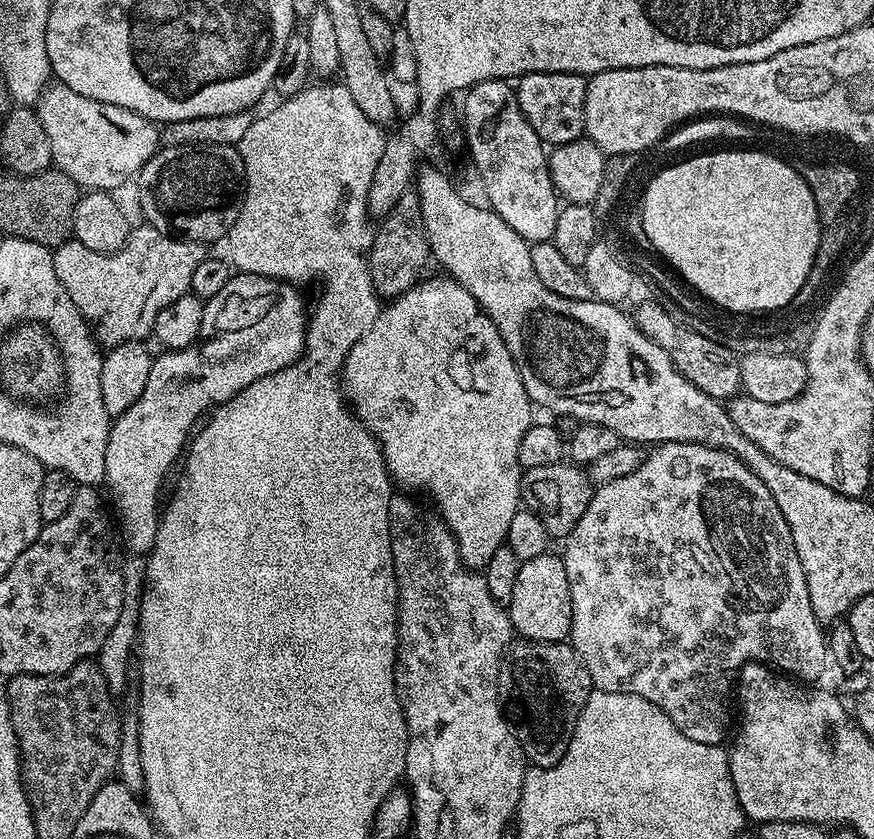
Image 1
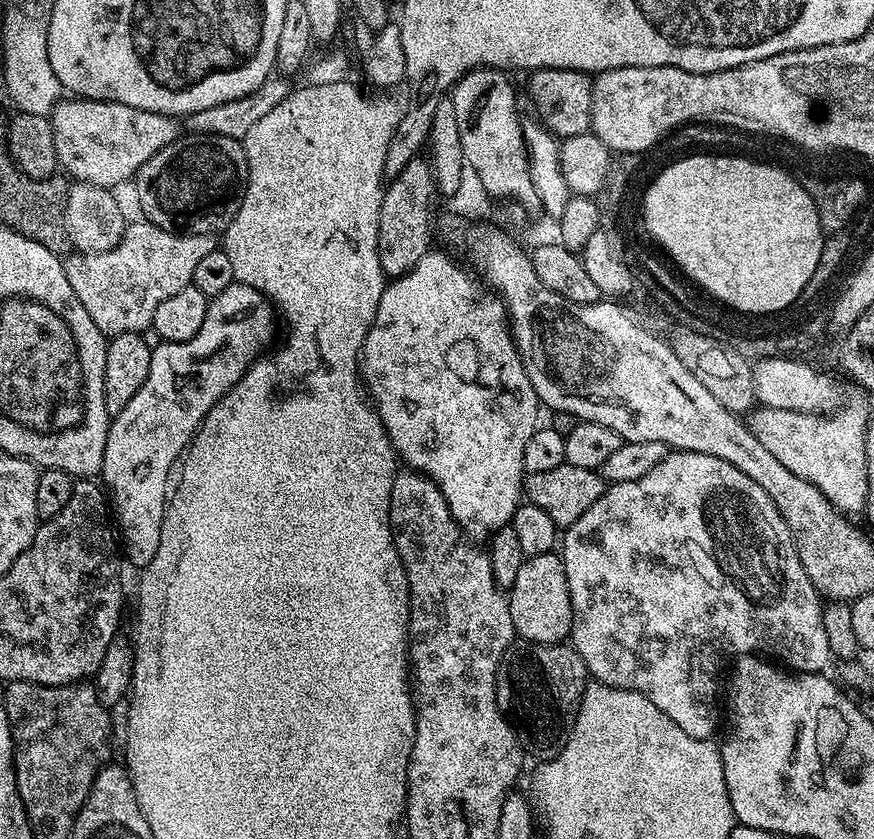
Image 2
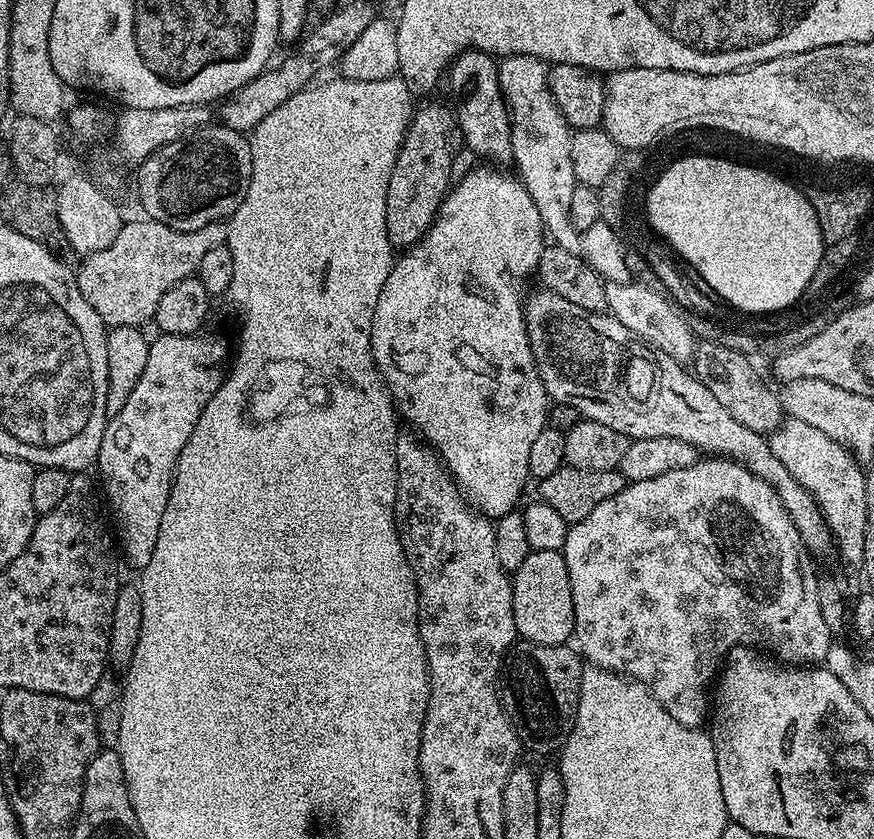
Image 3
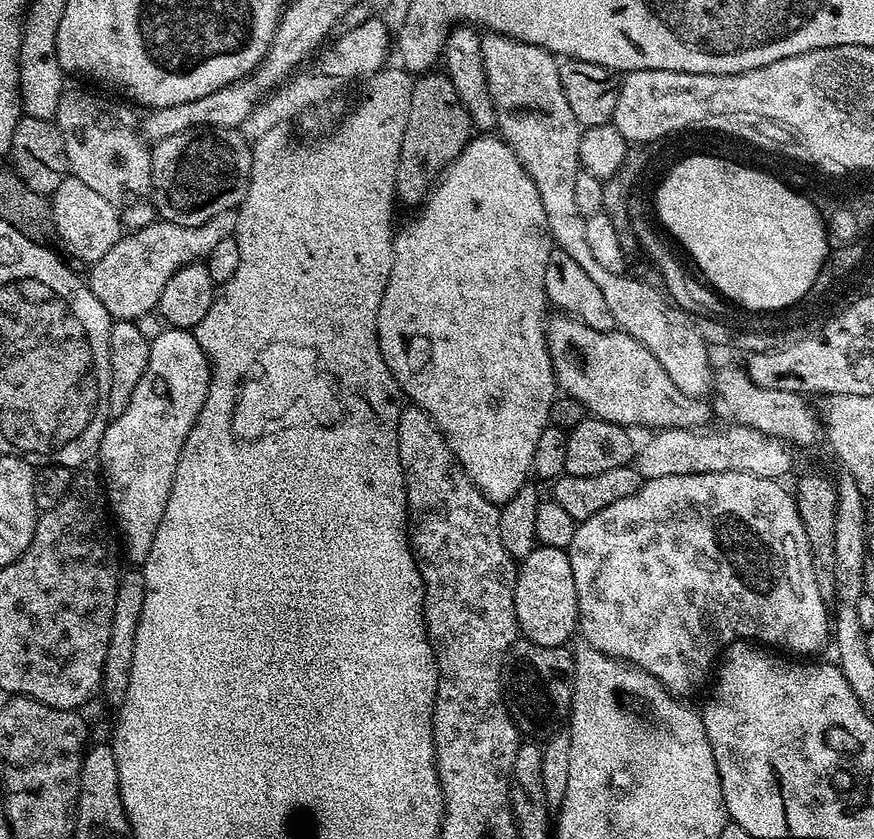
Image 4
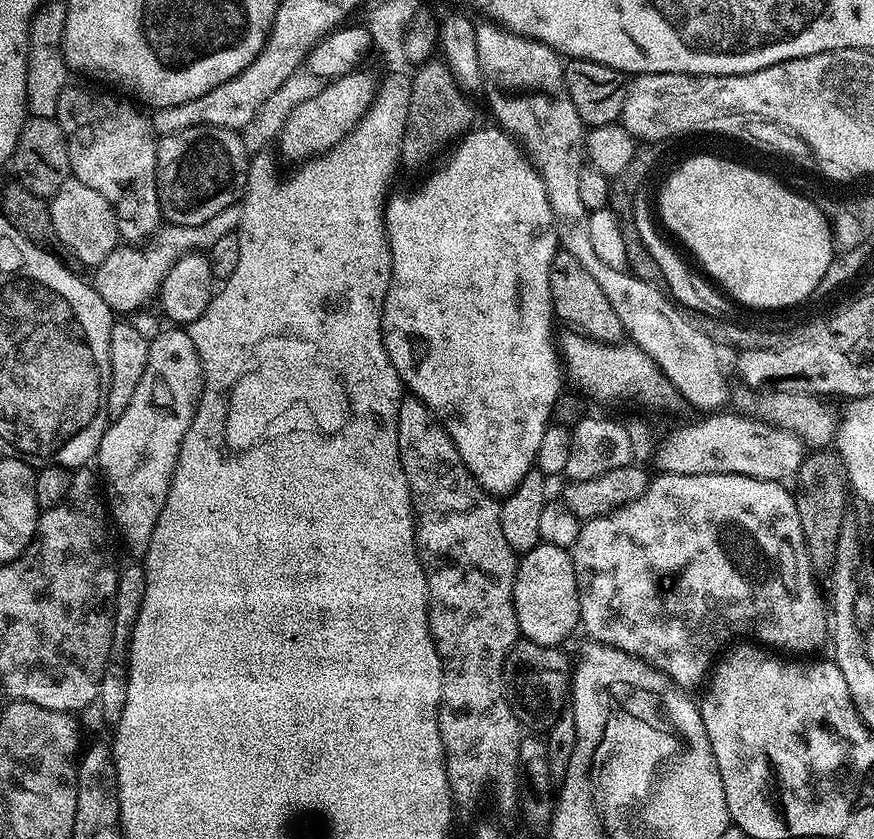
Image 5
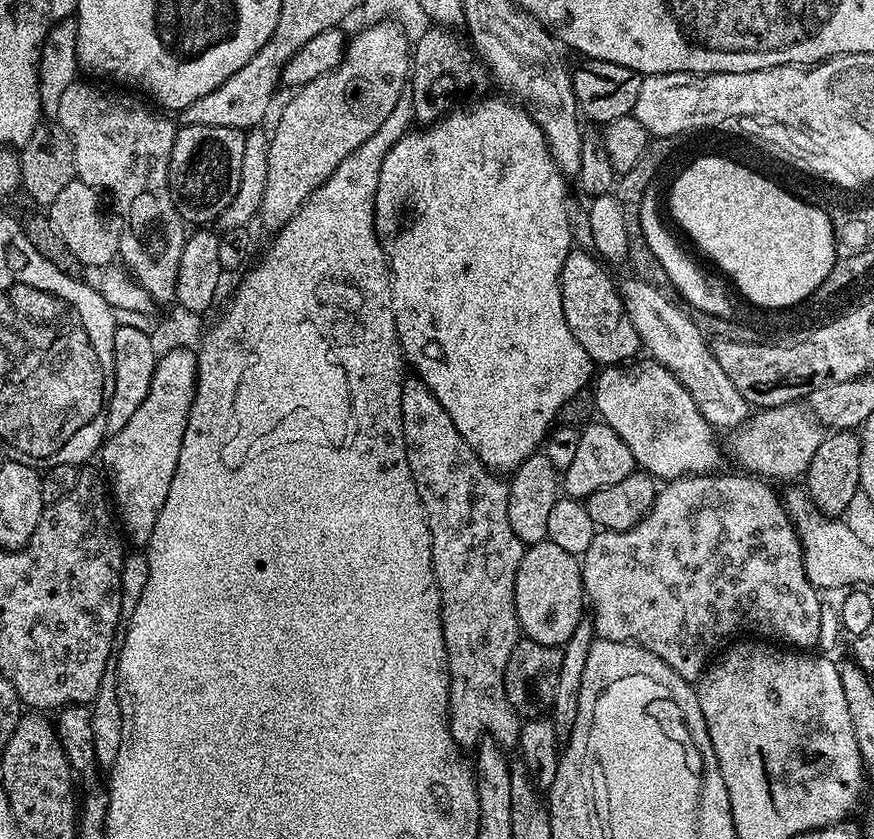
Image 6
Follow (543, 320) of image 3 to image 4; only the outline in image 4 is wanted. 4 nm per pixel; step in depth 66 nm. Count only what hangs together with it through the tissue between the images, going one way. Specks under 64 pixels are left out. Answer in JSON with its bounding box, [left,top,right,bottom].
[544,314,709,430]

